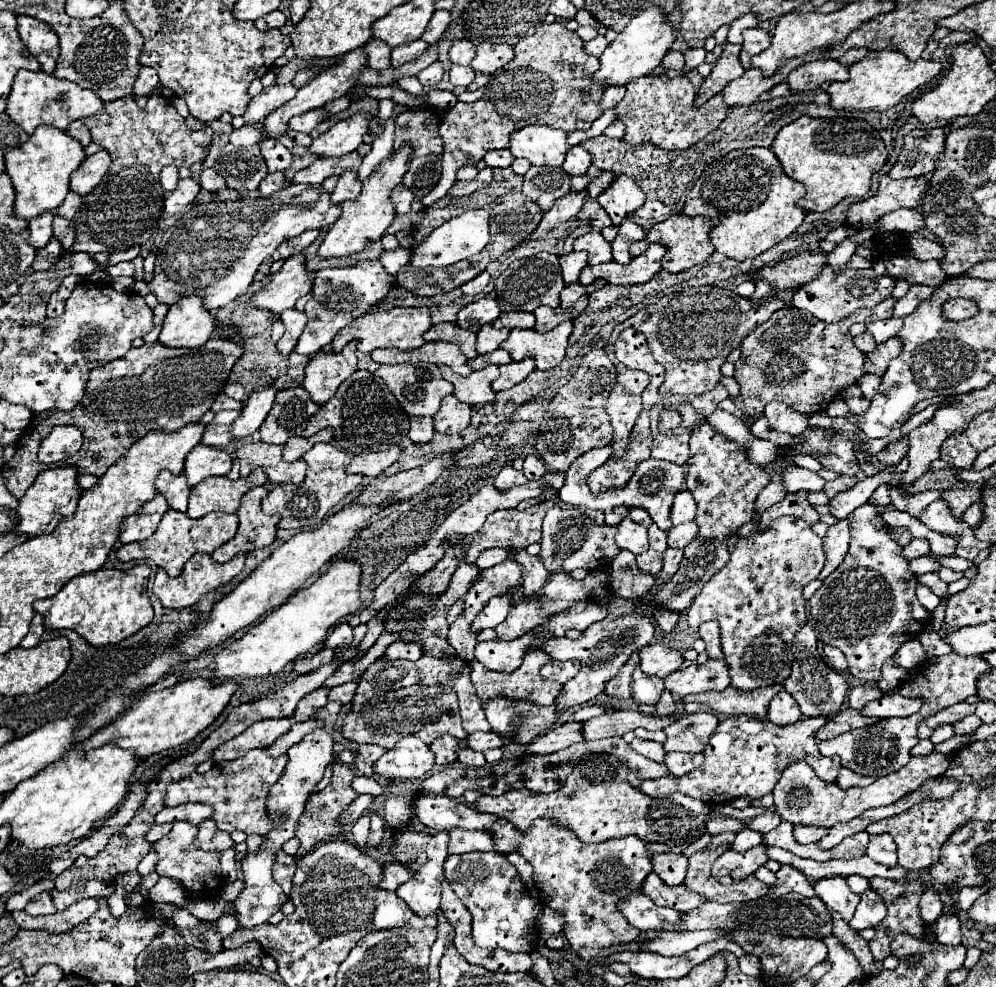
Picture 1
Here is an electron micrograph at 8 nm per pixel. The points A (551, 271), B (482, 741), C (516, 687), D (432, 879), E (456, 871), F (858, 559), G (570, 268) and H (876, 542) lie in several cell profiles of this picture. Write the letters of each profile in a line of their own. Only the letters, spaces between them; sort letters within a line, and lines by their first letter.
A
B
C
D
E
F H
G

